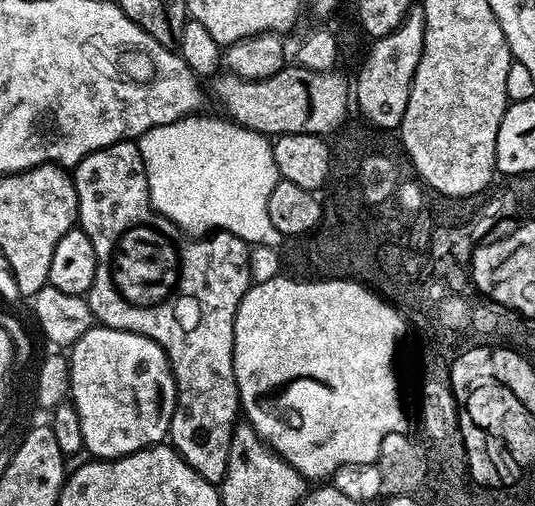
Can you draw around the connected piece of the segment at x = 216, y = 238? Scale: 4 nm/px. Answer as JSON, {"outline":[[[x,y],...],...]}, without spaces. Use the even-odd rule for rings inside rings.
{"outline":[[[121,141],[88,155],[79,165],[73,166],[72,176],[76,187],[76,195],[78,196],[77,224],[86,232],[88,239],[92,239],[92,247],[96,251],[96,259],[98,260],[94,282],[88,294],[90,309],[101,324],[108,326],[110,329],[123,329],[129,333],[144,335],[155,341],[166,353],[166,357],[170,361],[170,369],[174,372],[174,386],[178,388],[174,414],[170,420],[169,444],[173,445],[177,453],[201,477],[220,483],[228,471],[228,447],[232,447],[232,431],[240,421],[240,402],[238,388],[236,387],[236,375],[234,374],[234,320],[236,319],[236,311],[240,307],[240,299],[252,284],[252,278],[250,278],[251,246],[236,235],[221,231],[211,232],[201,239],[187,239],[180,232],[177,225],[173,225],[164,215],[156,212],[150,202],[144,159],[134,141]]]}

